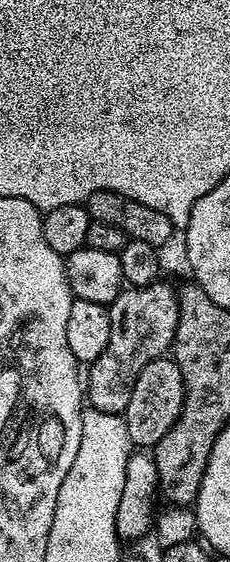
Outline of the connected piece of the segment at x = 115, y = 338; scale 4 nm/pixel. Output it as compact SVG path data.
M160 278L154 284L141 286L140 288L124 287L119 296L109 306L111 325L109 326L109 346L101 350L101 358L94 360L89 366L85 376L85 396L90 407L106 412L126 413L131 395L133 394L133 382L135 376L149 366L149 362L160 359L170 349L175 341L175 331L179 321L179 294L176 285L166 284L166 279Z

